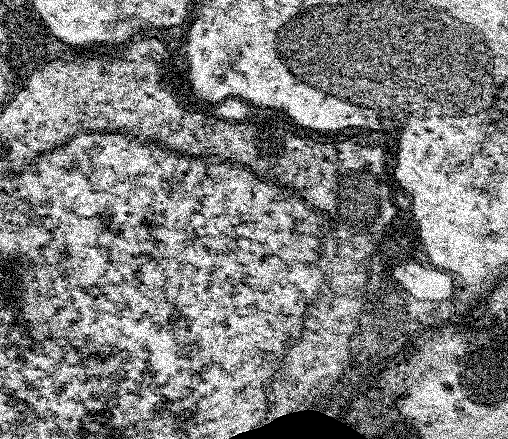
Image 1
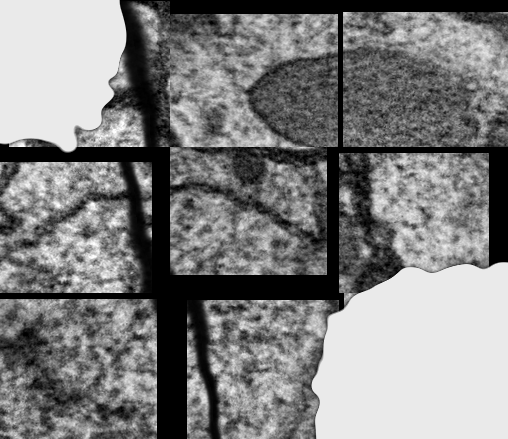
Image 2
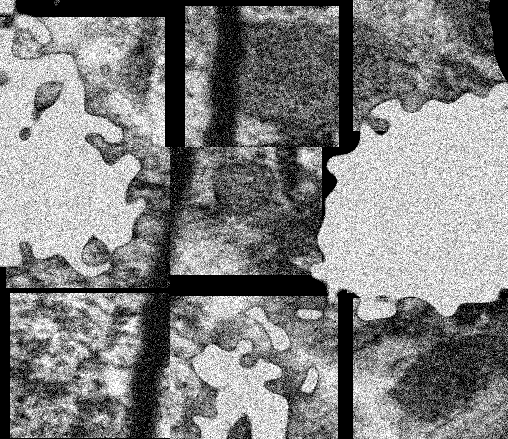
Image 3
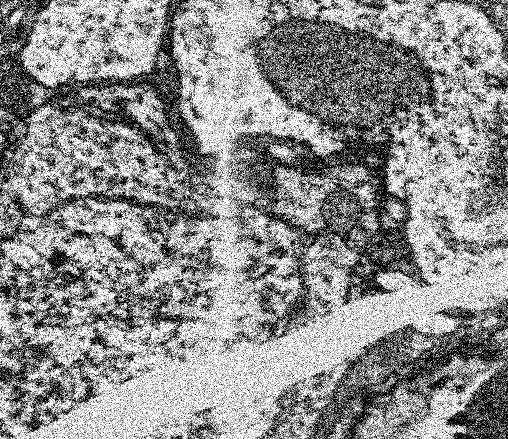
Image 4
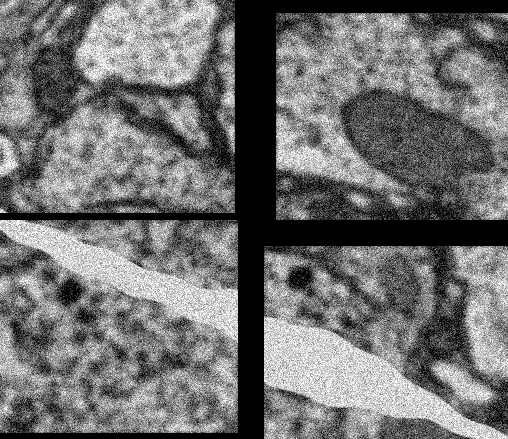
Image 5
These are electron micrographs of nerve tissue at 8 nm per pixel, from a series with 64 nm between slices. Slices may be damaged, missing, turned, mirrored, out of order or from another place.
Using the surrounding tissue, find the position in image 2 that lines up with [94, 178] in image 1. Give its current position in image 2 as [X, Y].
[111, 241]

